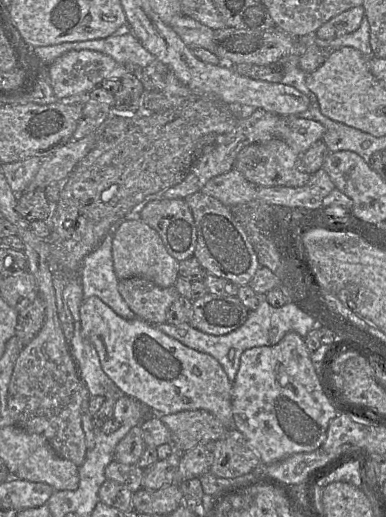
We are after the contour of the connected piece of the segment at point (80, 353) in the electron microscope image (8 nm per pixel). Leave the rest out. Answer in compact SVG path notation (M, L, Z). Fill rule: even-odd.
M73 334L68 347L89 394L92 397L103 396L114 400L124 395L104 373L94 346L86 338L83 340L83 346L84 348L81 348L81 340L77 334Z

